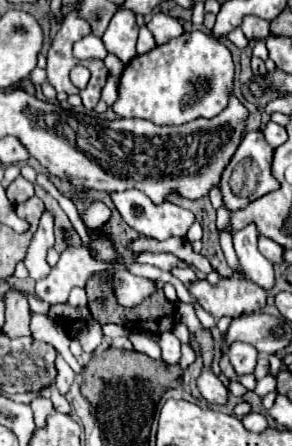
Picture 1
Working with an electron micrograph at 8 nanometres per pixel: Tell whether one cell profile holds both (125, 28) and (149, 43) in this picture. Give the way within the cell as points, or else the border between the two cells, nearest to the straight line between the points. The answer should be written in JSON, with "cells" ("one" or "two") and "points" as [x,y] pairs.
{"cells":"two","points":[[138,28],[138,42],[136,43],[136,52],[138,55]]}

